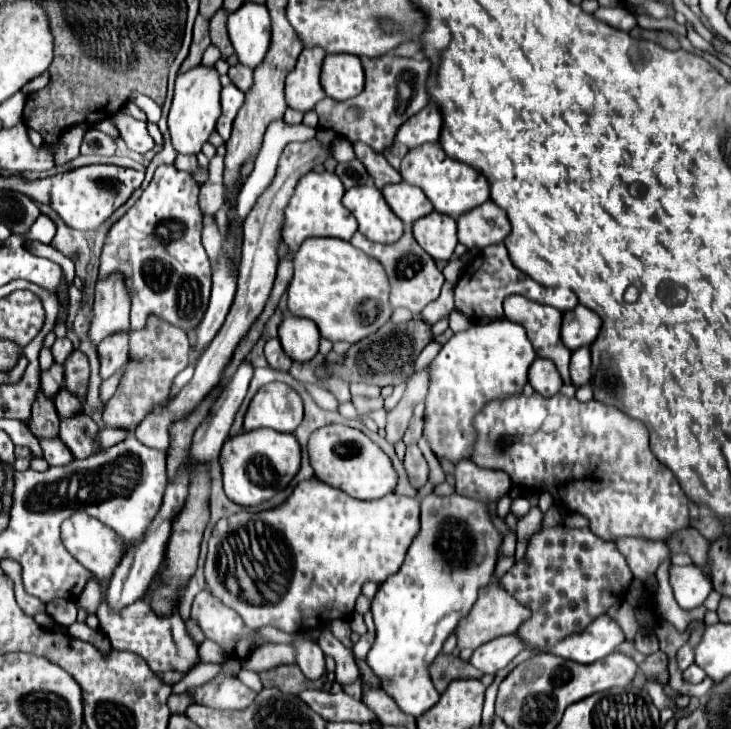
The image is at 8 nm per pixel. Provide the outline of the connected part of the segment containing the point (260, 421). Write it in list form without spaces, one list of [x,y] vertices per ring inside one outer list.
[[[272,382],[262,386],[252,398],[244,416],[244,430],[272,428],[278,432],[294,432],[300,422],[302,398],[290,386]]]

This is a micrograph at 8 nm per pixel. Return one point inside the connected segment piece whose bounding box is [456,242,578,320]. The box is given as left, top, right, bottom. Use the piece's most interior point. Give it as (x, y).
(489, 278)

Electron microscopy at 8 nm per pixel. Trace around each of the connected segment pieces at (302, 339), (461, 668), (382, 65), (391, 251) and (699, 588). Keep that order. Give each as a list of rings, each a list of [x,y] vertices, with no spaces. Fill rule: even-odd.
[[[288,316],[278,328],[278,338],[284,346],[284,352],[298,362],[306,362],[318,354],[318,326],[308,318]]]
[[[440,654],[430,666],[430,676],[432,676],[434,688],[438,692],[444,692],[446,686],[456,678],[482,678],[482,670],[470,666],[470,662],[462,660],[460,656]]]
[[[396,54],[360,60],[366,74],[364,90],[356,98],[344,102],[324,98],[316,104],[314,110],[320,116],[322,128],[332,128],[336,134],[348,138],[352,144],[364,142],[376,152],[382,152],[384,148],[392,146],[398,128],[430,102],[430,98],[426,98],[426,74],[430,74],[430,62],[426,62],[426,58],[414,60]],[[402,84],[410,88],[410,96],[408,92],[402,92]]]
[[[406,228],[406,232],[402,234],[402,238],[396,242],[396,244],[374,244],[370,240],[366,240],[360,232],[356,232],[352,236],[352,246],[366,252],[368,256],[376,258],[382,262],[382,266],[386,268],[386,274],[390,278],[390,286],[392,286],[392,292],[390,292],[390,304],[394,308],[398,306],[404,306],[408,310],[412,310],[414,314],[420,314],[424,310],[426,304],[434,302],[438,296],[440,296],[440,288],[444,284],[444,276],[442,272],[436,268],[432,256],[428,256],[420,246],[418,242],[414,240],[412,236],[412,230]]]
[[[670,564],[668,574],[674,598],[682,610],[692,610],[696,606],[702,606],[706,596],[714,590],[708,570],[702,570],[694,564],[688,566]]]

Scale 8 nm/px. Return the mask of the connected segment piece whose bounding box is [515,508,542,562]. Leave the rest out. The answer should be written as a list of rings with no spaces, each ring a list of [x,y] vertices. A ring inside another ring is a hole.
[[[532,508],[524,518],[518,520],[518,526],[516,526],[517,532],[517,544],[515,551],[515,562],[520,561],[526,552],[528,545],[528,538],[540,530],[540,522],[542,522],[542,512],[538,508]]]

